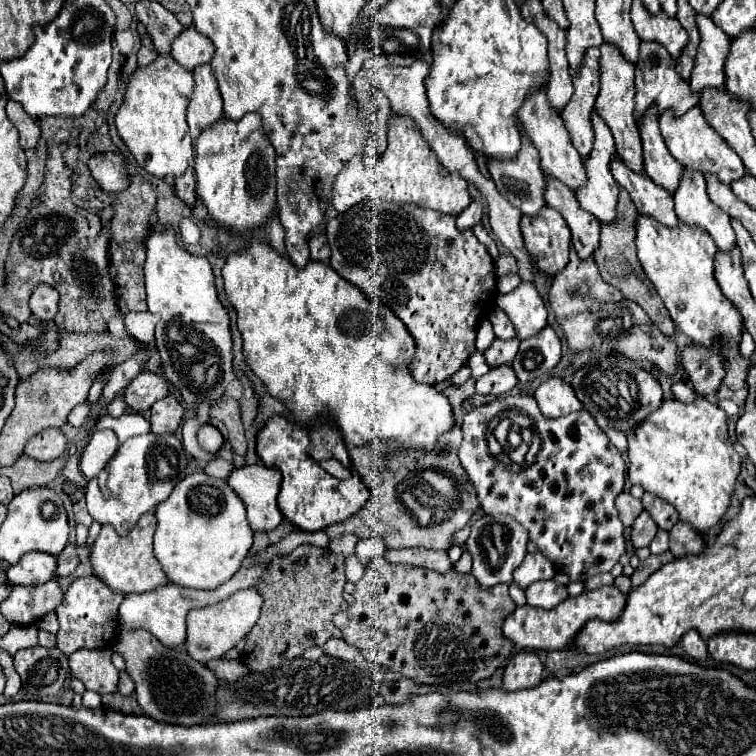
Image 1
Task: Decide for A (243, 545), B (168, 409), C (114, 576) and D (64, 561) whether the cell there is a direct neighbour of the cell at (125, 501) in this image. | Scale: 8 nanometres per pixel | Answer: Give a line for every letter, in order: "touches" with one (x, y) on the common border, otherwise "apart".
A: touches (170, 492)
B: touches (161, 435)
C: touches (130, 530)
D: apart

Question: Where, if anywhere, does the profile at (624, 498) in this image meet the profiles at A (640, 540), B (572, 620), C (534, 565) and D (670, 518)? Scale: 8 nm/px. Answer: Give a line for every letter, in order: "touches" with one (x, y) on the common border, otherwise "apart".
A: touches (637, 517)
B: apart
C: apart
D: touches (642, 503)

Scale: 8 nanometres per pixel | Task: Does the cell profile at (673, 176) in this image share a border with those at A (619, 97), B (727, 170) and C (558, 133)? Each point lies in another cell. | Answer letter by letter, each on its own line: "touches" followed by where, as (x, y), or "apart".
A: touches (642, 149)
B: touches (667, 146)
C: apart

